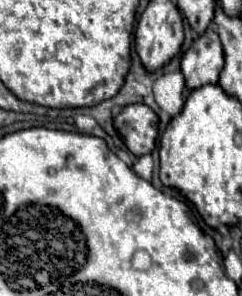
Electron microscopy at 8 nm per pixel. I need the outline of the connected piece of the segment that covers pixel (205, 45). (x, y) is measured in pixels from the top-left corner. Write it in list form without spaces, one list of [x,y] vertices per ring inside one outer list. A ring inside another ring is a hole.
[[[205,29],[197,41],[183,53],[181,73],[189,89],[197,89],[199,85],[217,83],[219,73],[225,65],[223,45],[219,35],[213,29]]]

